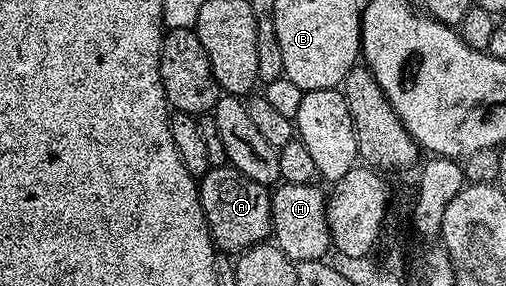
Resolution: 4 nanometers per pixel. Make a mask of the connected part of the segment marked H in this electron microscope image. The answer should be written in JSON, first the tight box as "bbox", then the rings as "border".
{"bbox":[270,183,331,263],"border":[[[282,183],[273,190],[270,199],[272,241],[293,263],[320,261],[331,252],[330,231],[326,218],[327,194],[321,193],[320,190],[318,185],[300,183]]]}

